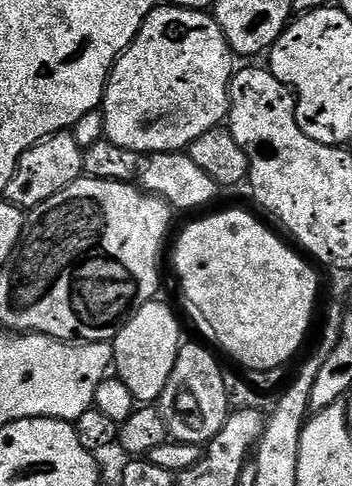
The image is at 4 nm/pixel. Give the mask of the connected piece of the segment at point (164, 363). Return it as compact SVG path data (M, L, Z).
M151 301L143 305L112 341L113 370L117 378L128 385L128 393L132 393L134 400L142 405L154 405L161 399L164 385L168 385L168 377L172 377L172 365L176 365L178 348L184 342L173 309L158 302Z

